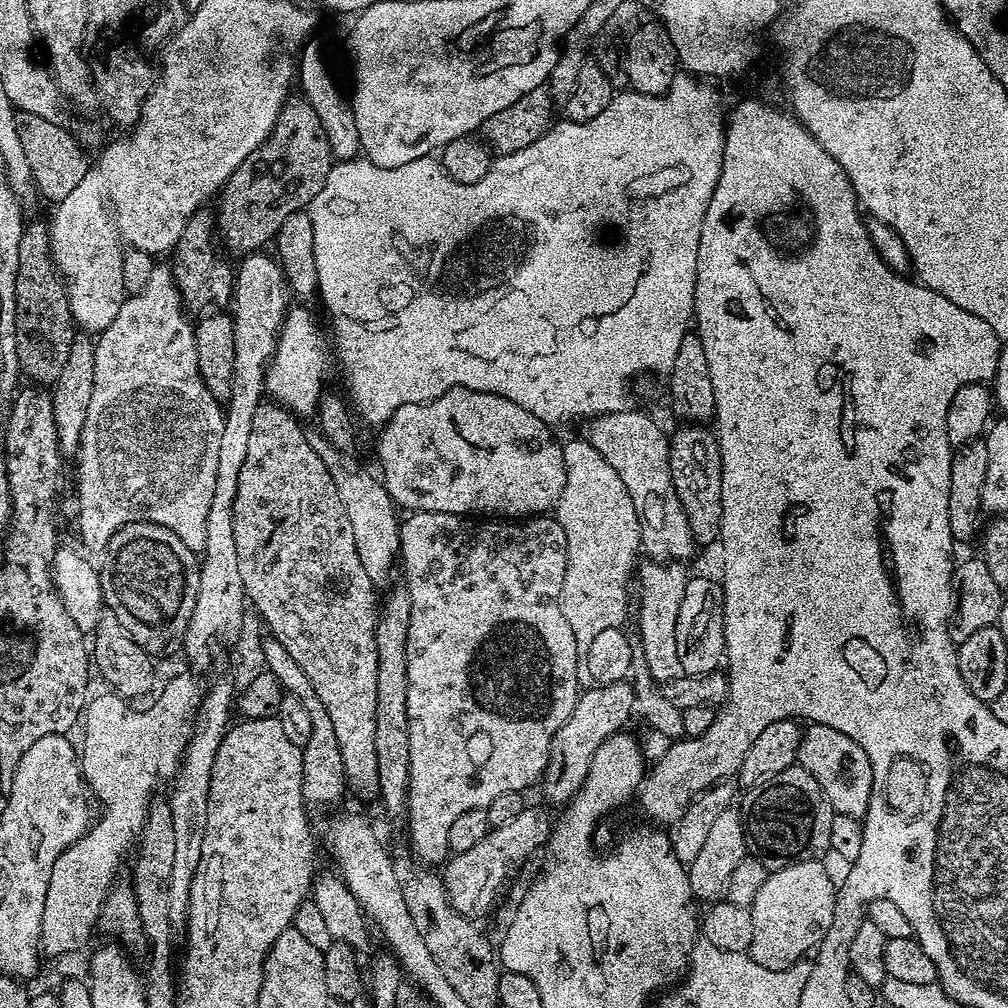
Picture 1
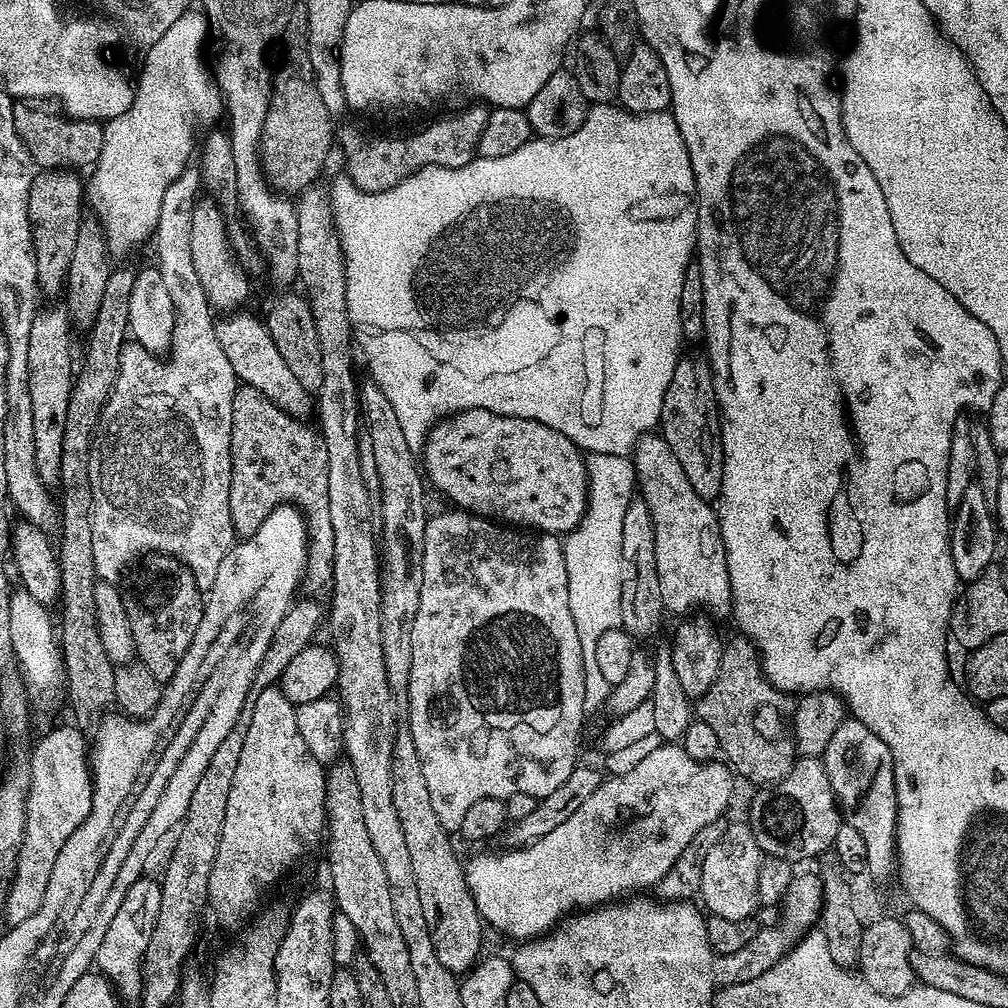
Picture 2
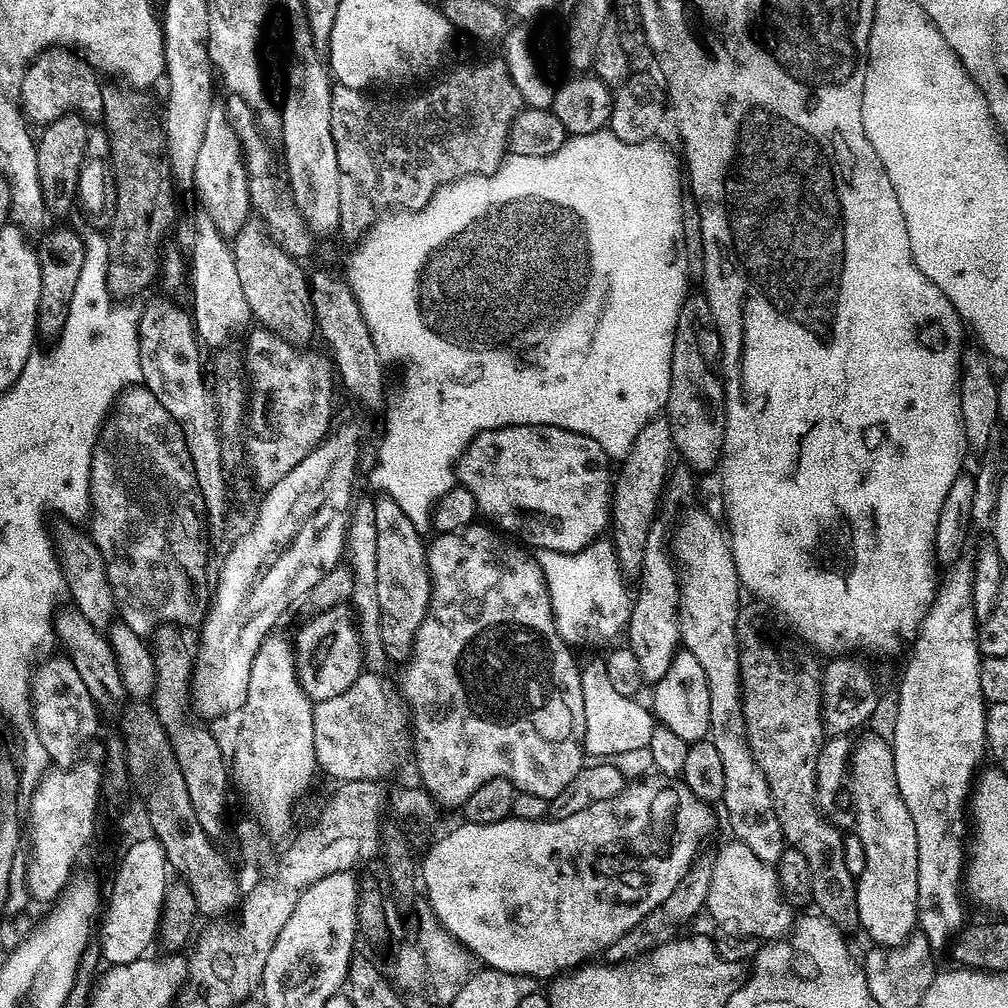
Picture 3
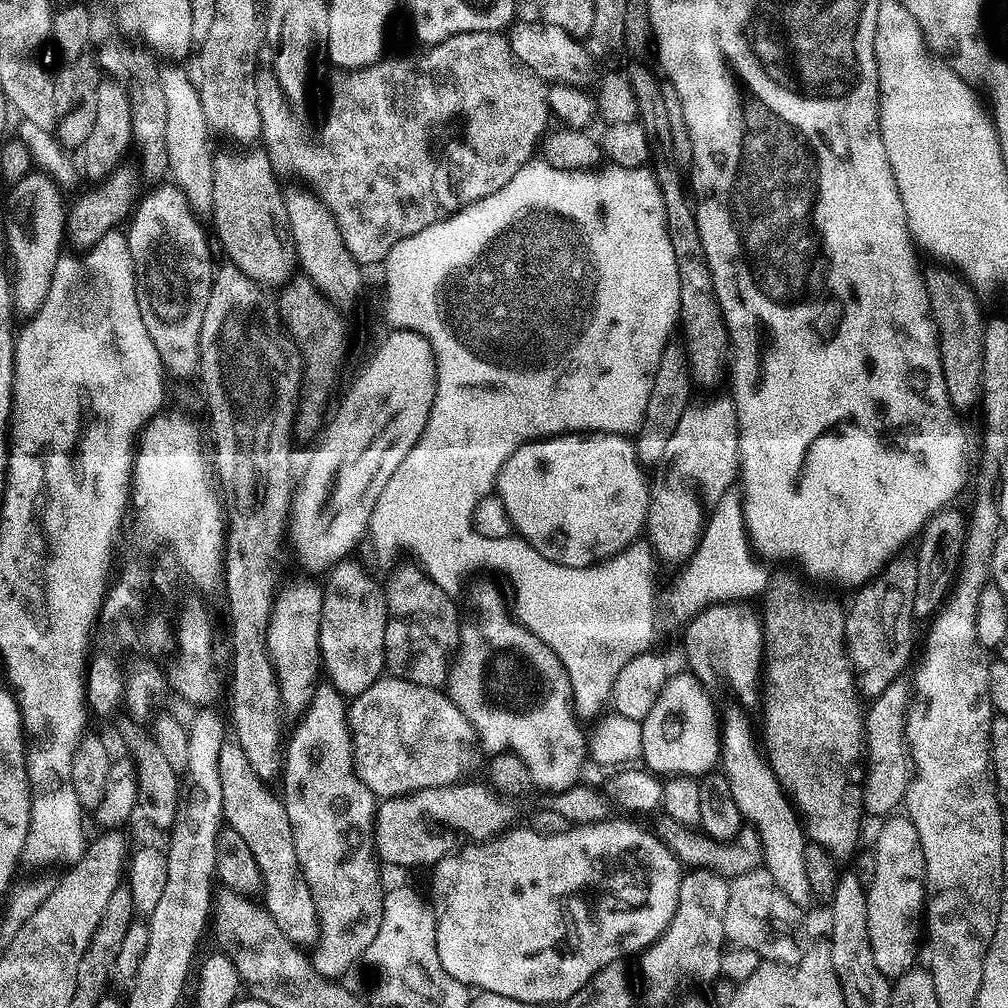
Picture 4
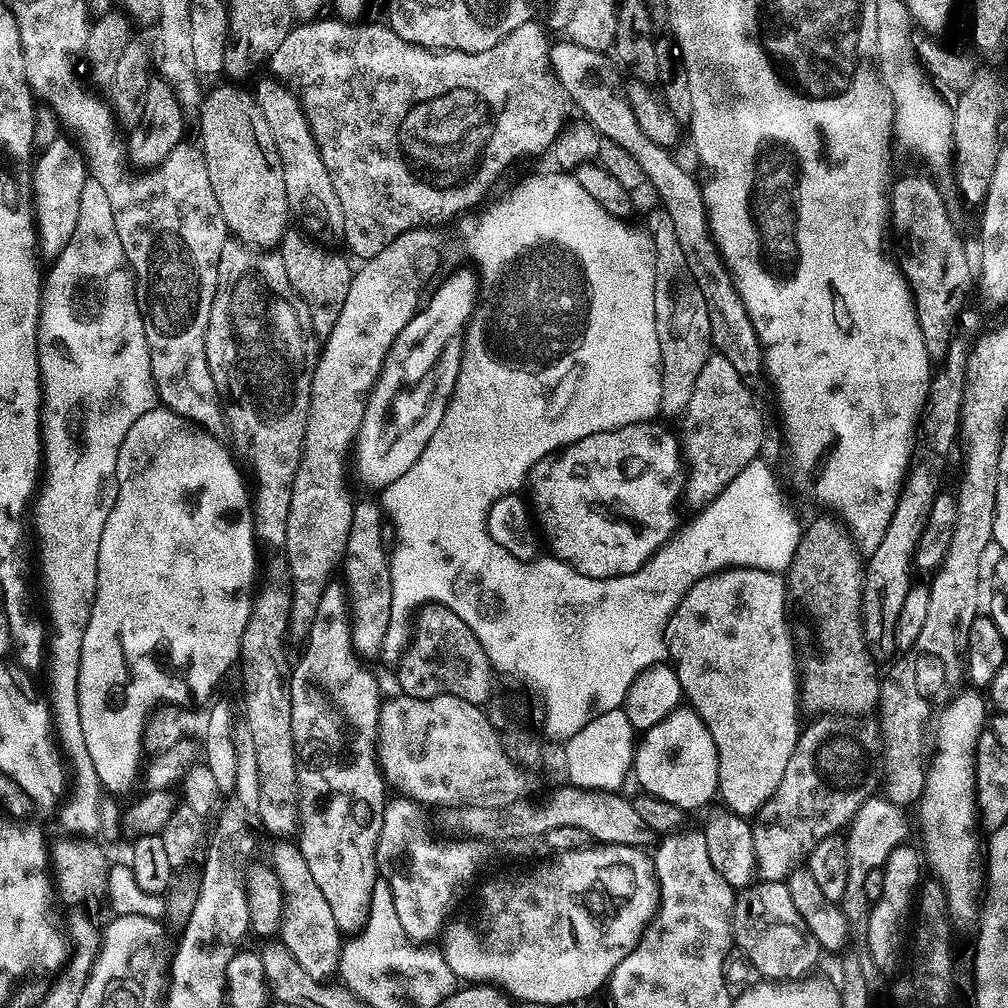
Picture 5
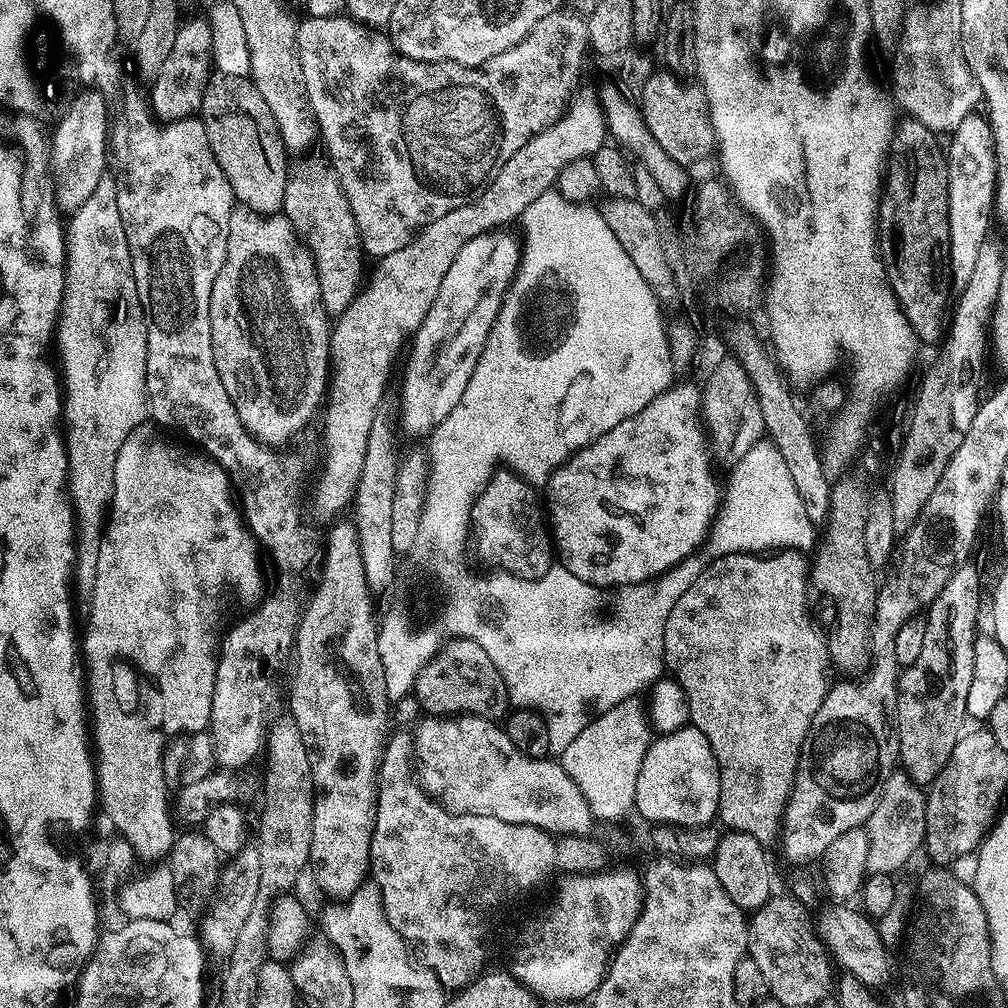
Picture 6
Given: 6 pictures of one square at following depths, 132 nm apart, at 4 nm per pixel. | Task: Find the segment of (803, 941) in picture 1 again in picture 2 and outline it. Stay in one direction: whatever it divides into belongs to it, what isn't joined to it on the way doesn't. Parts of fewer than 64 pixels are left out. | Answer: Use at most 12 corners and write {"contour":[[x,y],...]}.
{"contour":[[817,873],[793,875],[782,901],[784,925],[761,927],[724,956],[740,976],[766,974],[817,923],[824,885]]}

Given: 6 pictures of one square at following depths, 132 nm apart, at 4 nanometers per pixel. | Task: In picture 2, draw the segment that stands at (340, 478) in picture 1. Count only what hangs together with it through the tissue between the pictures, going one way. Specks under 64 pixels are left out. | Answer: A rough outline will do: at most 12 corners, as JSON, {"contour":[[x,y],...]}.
{"contour":[[248,310],[216,333],[241,385],[295,420],[313,393],[294,378],[268,325]]}

